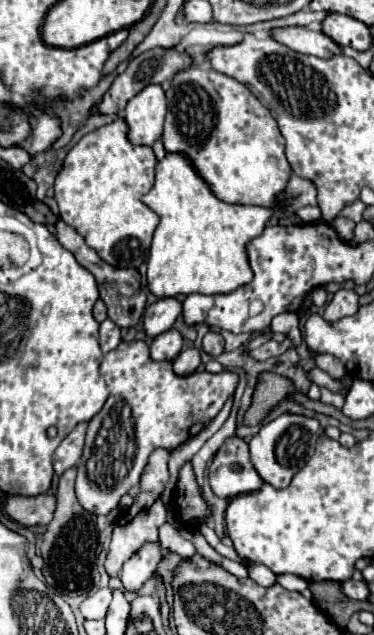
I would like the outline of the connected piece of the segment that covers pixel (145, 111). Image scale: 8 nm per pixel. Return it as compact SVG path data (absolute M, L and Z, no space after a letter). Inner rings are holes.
M159 84L145 86L129 100L123 116L129 124L129 140L133 144L151 146L163 134L167 98Z

